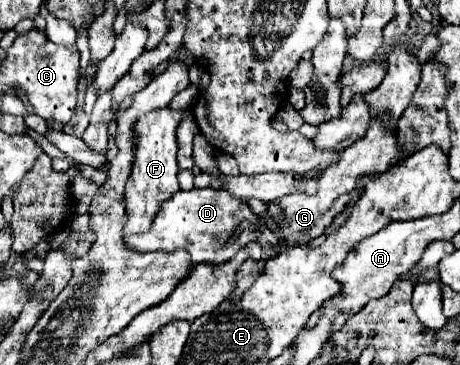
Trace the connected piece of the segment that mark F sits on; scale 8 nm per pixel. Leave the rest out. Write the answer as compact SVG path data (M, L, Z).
M161 109L157 113L149 113L137 119L135 123L135 163L133 163L133 177L129 177L129 185L125 187L125 201L127 201L127 213L129 221L123 229L125 235L133 233L145 233L149 231L153 217L157 215L163 201L173 197L173 193L179 191L177 183L177 139L175 129L181 123L185 111L169 111Z

